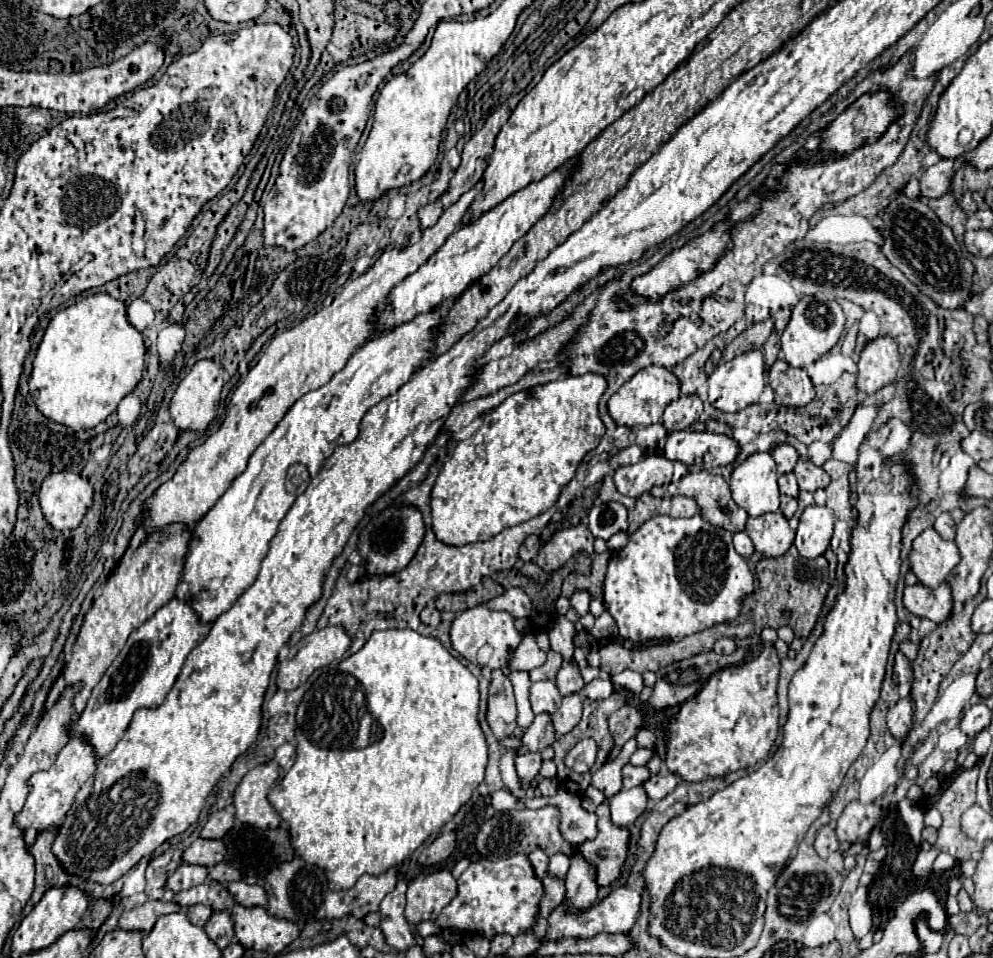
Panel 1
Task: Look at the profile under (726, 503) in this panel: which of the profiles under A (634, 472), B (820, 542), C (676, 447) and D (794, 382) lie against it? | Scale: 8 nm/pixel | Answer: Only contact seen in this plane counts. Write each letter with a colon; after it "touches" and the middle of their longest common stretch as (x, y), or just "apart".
A: touches (682, 476)
B: apart
C: touches (702, 469)
D: apart

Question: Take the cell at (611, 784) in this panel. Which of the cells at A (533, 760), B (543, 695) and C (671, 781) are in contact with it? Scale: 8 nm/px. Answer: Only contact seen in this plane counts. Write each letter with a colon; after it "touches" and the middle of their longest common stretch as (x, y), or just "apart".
A: apart
B: apart
C: apart

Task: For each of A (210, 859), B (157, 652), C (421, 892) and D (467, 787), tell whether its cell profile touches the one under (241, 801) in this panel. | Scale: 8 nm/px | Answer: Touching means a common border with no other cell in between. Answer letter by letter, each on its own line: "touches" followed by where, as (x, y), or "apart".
A: apart
B: apart
C: apart
D: touches (271, 803)

